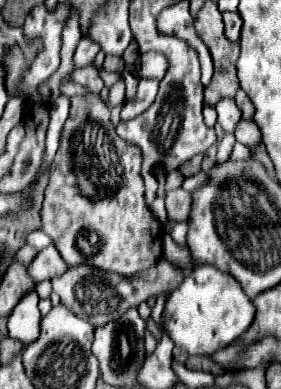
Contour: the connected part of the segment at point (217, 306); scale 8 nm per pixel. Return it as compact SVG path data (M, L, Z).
M198 265L180 283L180 287L168 295L166 307L162 313L162 327L168 329L168 335L172 337L174 345L184 347L184 351L188 351L188 355L212 355L212 353L220 351L222 347L230 345L232 341L236 341L252 323L254 313L256 313L256 309L254 309L252 301L244 295L244 291L240 289L240 283L232 275L222 273L220 269L216 269L212 265Z

